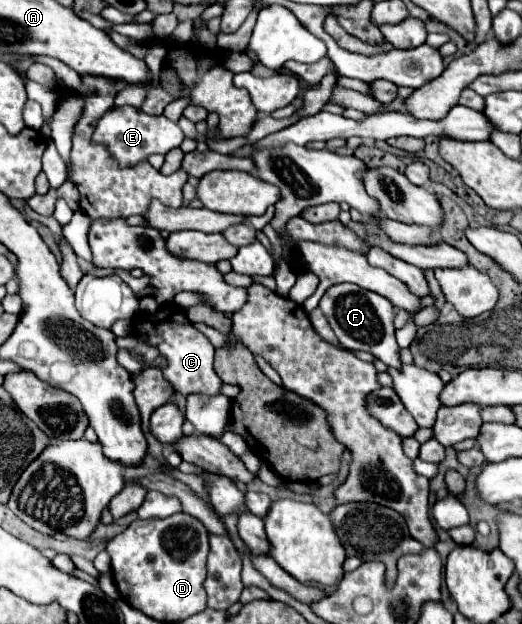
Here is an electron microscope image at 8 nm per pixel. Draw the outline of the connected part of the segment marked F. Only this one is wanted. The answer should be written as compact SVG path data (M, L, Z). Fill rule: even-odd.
M342 283L342 285L330 287L324 293L324 297L320 299L320 309L324 311L340 345L344 345L346 349L354 349L354 351L368 351L368 353L376 355L380 361L384 361L388 367L402 369L400 347L394 337L396 329L392 329L396 309L386 297L380 297L366 289L360 289L358 285Z

